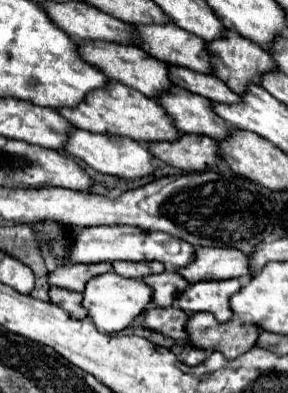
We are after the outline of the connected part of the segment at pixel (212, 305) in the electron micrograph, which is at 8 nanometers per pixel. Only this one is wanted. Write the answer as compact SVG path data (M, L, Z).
M227 279L227 281L205 281L205 283L193 283L189 285L179 297L177 305L187 313L195 311L209 311L215 315L217 321L229 321L229 297L241 289L239 279Z

